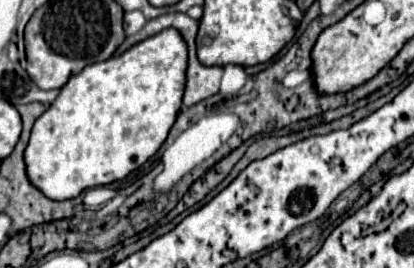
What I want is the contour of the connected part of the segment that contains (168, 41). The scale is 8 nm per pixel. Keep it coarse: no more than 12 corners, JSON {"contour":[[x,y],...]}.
{"contour":[[176,29],[72,75],[26,175],[54,201],[148,161],[182,107]]}

